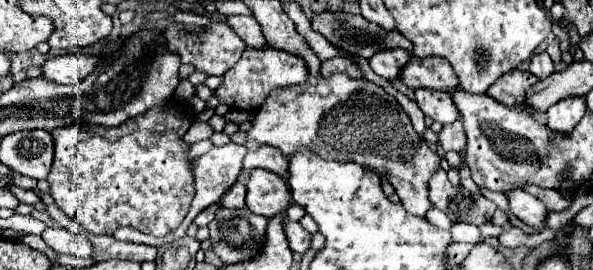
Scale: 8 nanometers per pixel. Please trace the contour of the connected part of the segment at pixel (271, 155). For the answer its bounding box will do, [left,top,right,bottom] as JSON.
[244,145,288,177]

